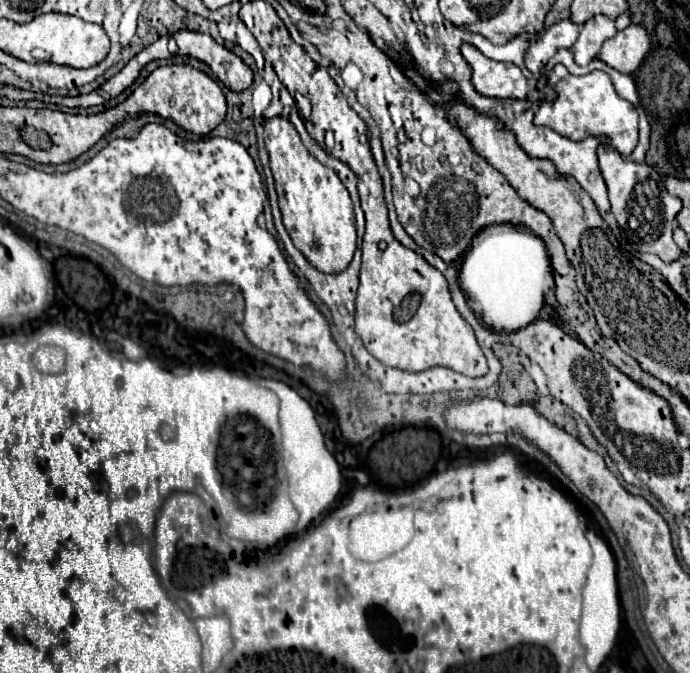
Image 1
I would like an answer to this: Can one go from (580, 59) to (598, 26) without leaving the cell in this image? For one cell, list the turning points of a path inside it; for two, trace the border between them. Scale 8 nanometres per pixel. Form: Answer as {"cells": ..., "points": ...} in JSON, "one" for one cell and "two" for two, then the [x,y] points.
{"cells":"one","points":[[583,38]]}

